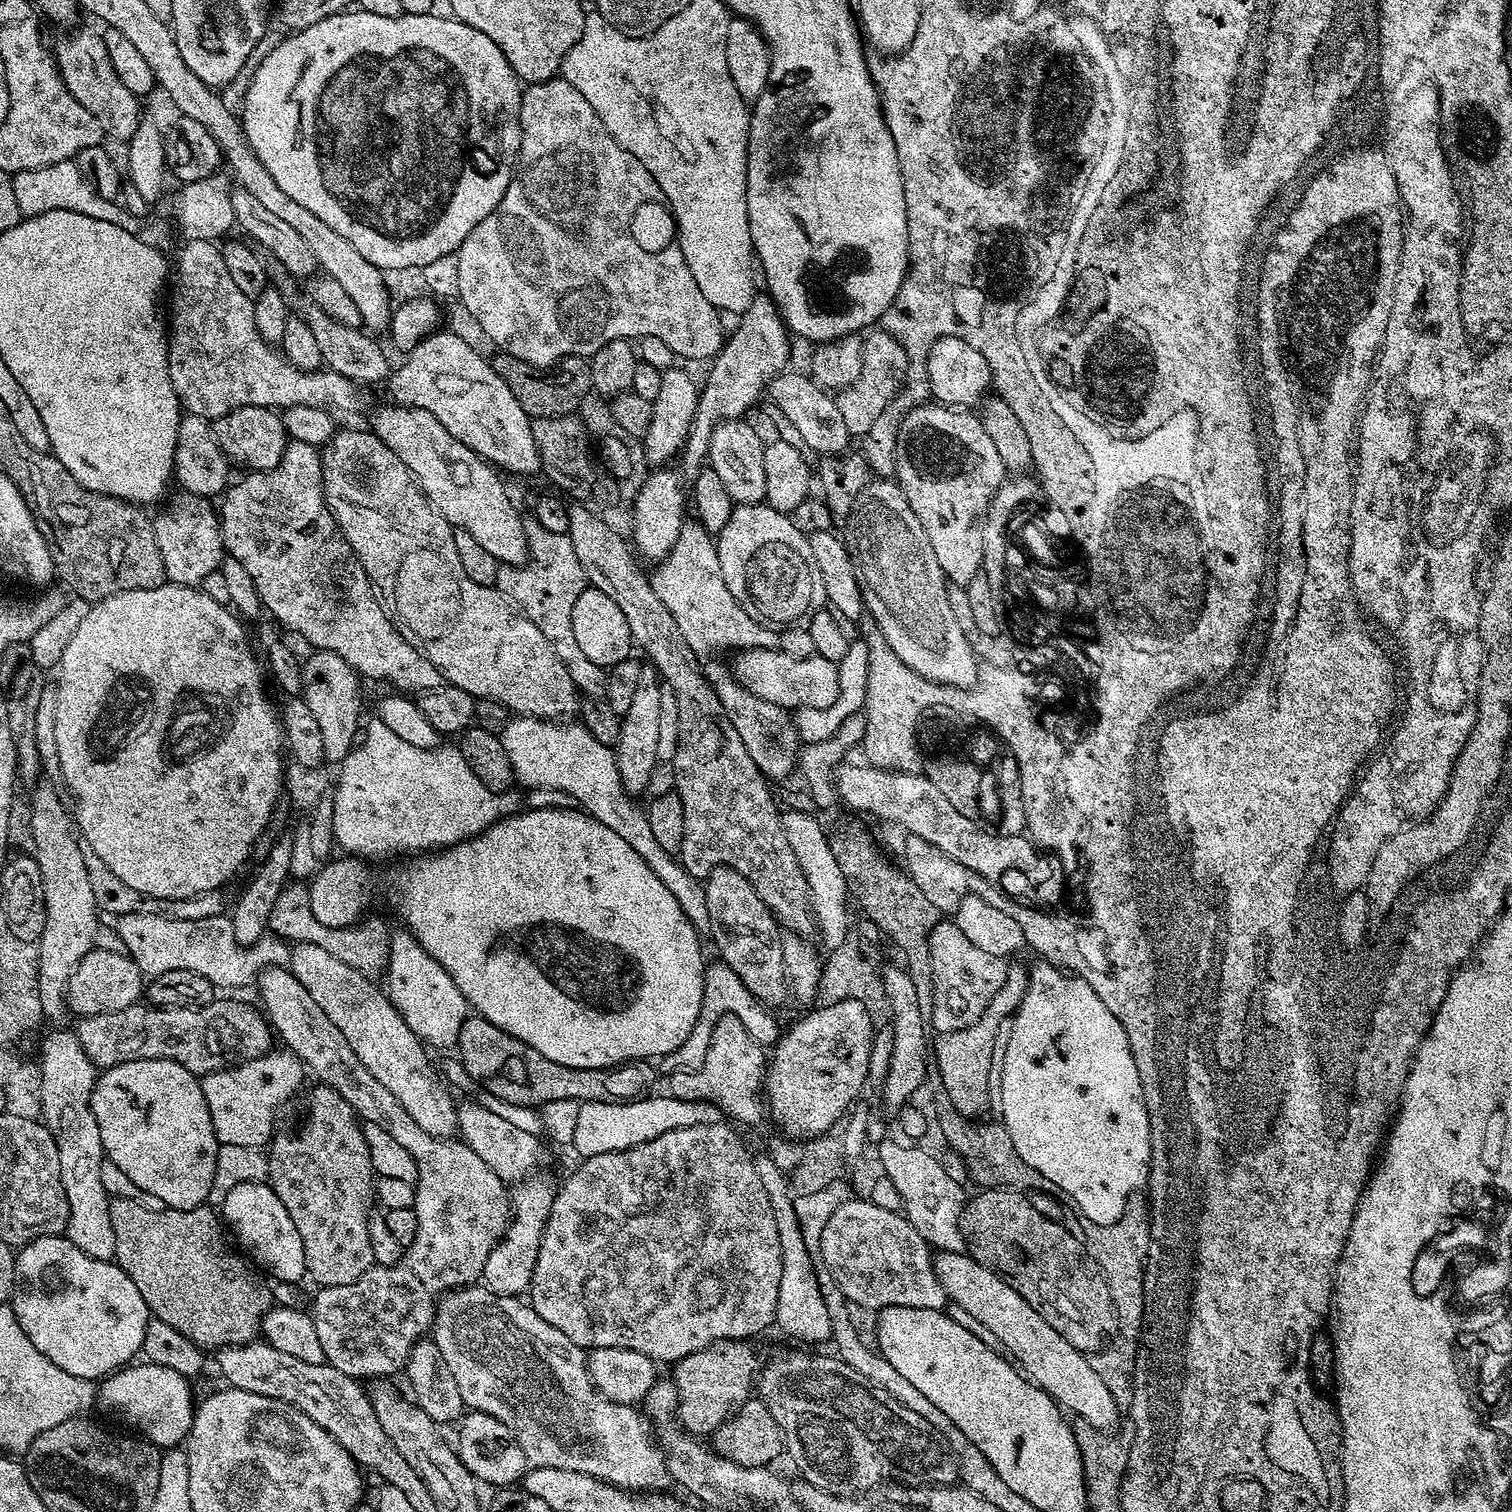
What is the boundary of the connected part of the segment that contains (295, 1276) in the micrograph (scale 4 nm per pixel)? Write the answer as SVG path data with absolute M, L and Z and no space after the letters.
M242 1182L238 1186L234 1186L234 1190L230 1190L230 1194L226 1194L224 1199L222 1220L234 1240L234 1235L236 1235L237 1241L235 1240L235 1243L242 1249L243 1255L257 1269L267 1273L273 1281L295 1284L303 1281L302 1278L305 1279L306 1250L302 1250L302 1238L298 1238L298 1230L294 1230L294 1222L290 1218L290 1214L286 1214L286 1206L282 1206L282 1198L278 1198L278 1194L274 1194L271 1184L267 1182Z

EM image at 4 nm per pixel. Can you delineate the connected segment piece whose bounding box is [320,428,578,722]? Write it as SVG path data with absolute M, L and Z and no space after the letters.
M337 430L323 445L320 465L324 475L324 497L332 517L372 580L373 588L390 613L392 624L414 650L422 653L444 675L447 683L466 690L477 700L502 702L512 714L557 722L577 715L576 684L562 658L554 654L554 646L546 642L546 634L542 634L542 630L538 630L499 588L478 586L478 582L466 575L454 546L452 525L436 513L410 470L406 470L402 458L398 458L386 442L379 440L371 430Z

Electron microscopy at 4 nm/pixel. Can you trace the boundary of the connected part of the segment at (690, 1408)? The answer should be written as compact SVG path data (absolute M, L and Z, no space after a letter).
M719 1340L675 1361L679 1421L687 1433L697 1438L711 1437L734 1409L753 1395L762 1359L750 1345L748 1340Z

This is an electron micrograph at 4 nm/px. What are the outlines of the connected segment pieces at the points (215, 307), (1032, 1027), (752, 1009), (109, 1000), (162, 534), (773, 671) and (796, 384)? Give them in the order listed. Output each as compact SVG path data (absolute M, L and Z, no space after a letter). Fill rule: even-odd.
M190 240L183 246L185 248L180 252L180 261L177 264L175 261L174 264L174 283L170 288L168 365L170 382L174 382L181 409L187 415L201 416L203 420L211 422L242 406L262 406L273 410L312 406L329 410L341 408L344 412L352 412L363 406L361 389L337 372L296 370L291 373L293 376L280 376L284 368L286 369L286 361L273 345L268 344L262 335L258 334L254 322L253 297L238 290L234 278L230 278L226 271L226 262L222 262L220 248L211 240Z
M1043 966L1044 968L1032 968L1028 974L1028 989L1026 998L1021 1002L1016 1015L1011 1017L1010 1027L1007 1029L1008 1041L1006 1042L1006 1058L1003 1062L1002 1072L1002 1106L999 1108L999 1115L1004 1115L1009 1127L1021 1126L1022 1129L1015 1129L1012 1132L1014 1150L1022 1158L1022 1162L1032 1160L1036 1164L1034 1170L1042 1174L1042 1178L1049 1178L1058 1186L1058 1190L1065 1197L1076 1203L1076 1208L1085 1216L1088 1224L1098 1224L1101 1229L1107 1230L1117 1220L1123 1220L1126 1216L1124 1207L1128 1204L1128 1199L1136 1191L1143 1189L1148 1182L1148 1170L1142 1170L1138 1166L1132 1166L1130 1162L1130 1148L1126 1148L1126 1136L1116 1136L1116 1126L1114 1126L1114 1078L1102 1078L1102 1060L1129 1060L1132 1056L1130 1042L1126 1038L1126 1030L1122 1030L1122 1022L1110 1010L1106 1010L1106 1002L1098 998L1098 994L1081 976L1069 974L1055 966Z
M723 962L709 963L704 970L704 993L702 994L702 1006L698 1018L694 1022L694 1030L690 1030L686 1042L682 1042L682 1046L678 1046L678 1050L674 1050L670 1055L663 1057L659 1061L658 1068L661 1073L671 1074L674 1072L696 1072L702 1066L702 1062L706 1062L706 1045L710 1042L710 1038L714 1034L714 1026L726 1014L734 1014L742 1021L742 1026L746 1026L746 1030L750 1030L750 1038L754 1038L760 1044L765 1046L775 1045L776 1041L782 1035L782 1028L776 1025L776 1020L771 1011L765 1008L763 1004L757 1000L756 996L750 992L742 982L742 978L738 978L738 974L734 974L734 970L730 970L730 966ZM695 1044L700 1044L698 1048L692 1049Z
M93 947L70 974L66 989L66 1008L69 1013L77 1012L77 1017L80 1018L126 1010L126 1006L141 999L145 988L145 977L129 955Z
M183 490L177 493L172 501L169 499L163 505L165 508L154 516L154 538L162 554L165 577L174 584L200 586L203 585L206 574L217 571L224 562L224 532L220 529L217 509L209 497L195 496Z
M779 648L741 649L732 664L735 678L761 703L795 710L826 709L840 693L839 665L821 656L793 658Z
M785 370L774 377L771 384L767 385L766 396L776 403L777 410L788 419L789 426L800 435L799 443L809 453L820 452L821 457L847 453L850 448L848 446L850 437L846 430L846 422L842 422L842 414L838 410L835 399L821 388L811 375L799 376L792 371Z

